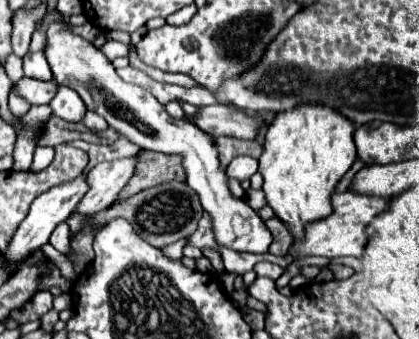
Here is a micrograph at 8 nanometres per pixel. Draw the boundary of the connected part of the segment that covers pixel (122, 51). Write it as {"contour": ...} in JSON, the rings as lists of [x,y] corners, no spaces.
{"contour":[[[108,41],[108,43],[102,47],[102,51],[106,53],[106,57],[108,57],[110,61],[114,61],[116,57],[128,57],[130,45],[120,43],[120,41]]]}

